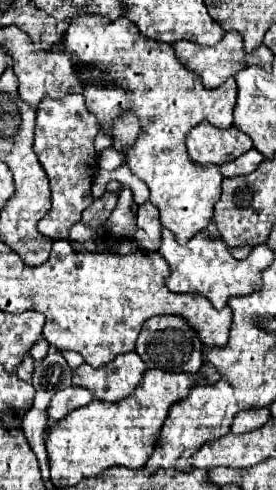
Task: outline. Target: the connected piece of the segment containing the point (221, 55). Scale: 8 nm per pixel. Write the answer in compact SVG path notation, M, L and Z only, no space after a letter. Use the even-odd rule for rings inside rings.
M227 32L215 46L201 46L185 40L173 46L179 60L187 62L187 68L201 76L205 88L217 88L227 78L247 68L247 54L237 32Z

